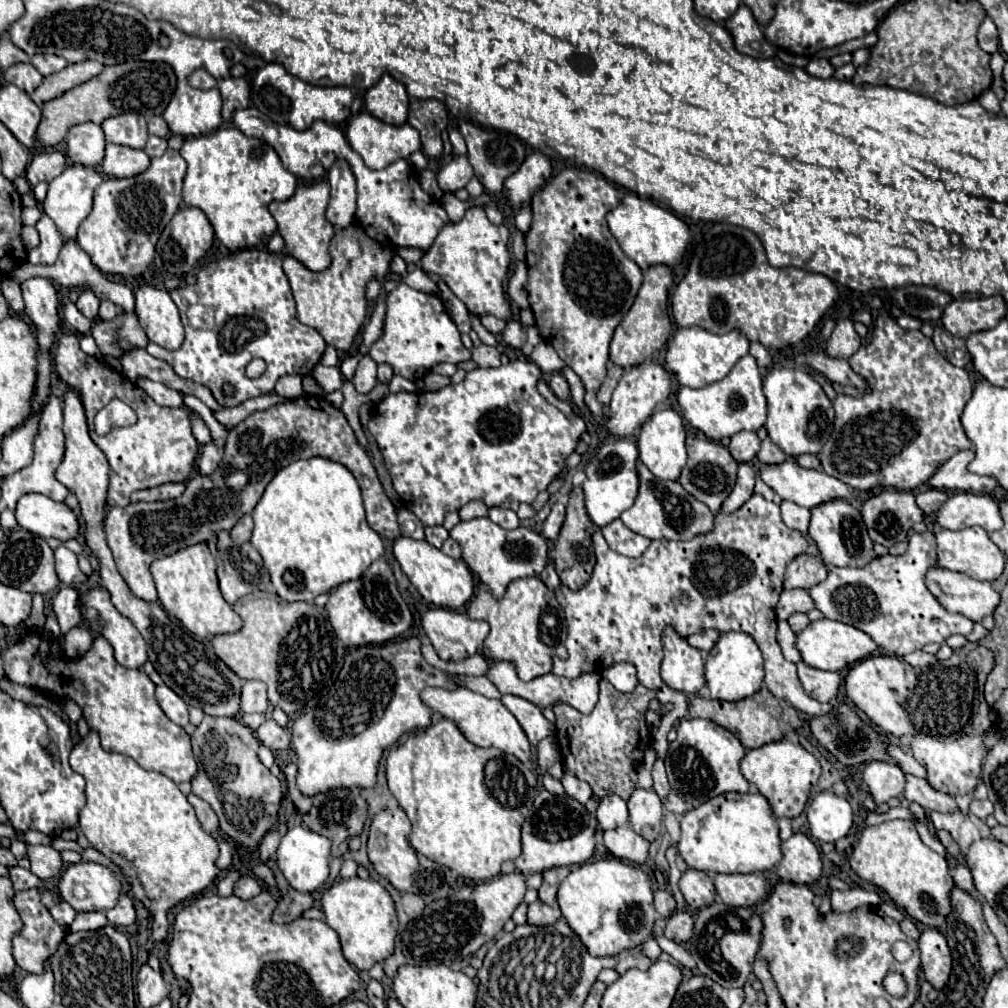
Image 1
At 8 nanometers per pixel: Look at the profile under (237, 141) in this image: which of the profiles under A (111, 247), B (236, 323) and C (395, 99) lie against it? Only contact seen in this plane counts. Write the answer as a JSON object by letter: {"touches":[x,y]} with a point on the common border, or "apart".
{"A":{"touches":[184,176]},"B":{"touches":[247,248]},"C":"apart"}

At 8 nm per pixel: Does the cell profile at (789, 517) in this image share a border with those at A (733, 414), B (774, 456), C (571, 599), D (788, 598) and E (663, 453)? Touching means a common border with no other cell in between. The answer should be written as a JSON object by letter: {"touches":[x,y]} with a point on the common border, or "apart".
{"A":"apart","B":"apart","C":{"touches":[788,526]},"D":"apart","E":"apart"}

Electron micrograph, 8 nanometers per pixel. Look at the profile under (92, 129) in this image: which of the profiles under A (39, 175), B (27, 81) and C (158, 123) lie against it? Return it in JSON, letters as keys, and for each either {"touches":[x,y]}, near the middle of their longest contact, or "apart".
{"A":{"touches":[65,155]},"B":"apart","C":"apart"}

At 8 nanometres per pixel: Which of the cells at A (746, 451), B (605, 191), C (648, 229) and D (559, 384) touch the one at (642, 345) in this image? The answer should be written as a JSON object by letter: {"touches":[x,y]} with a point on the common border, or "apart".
{"A":"apart","B":{"touches":[624,317]},"C":{"touches":[658,264]},"D":"apart"}

